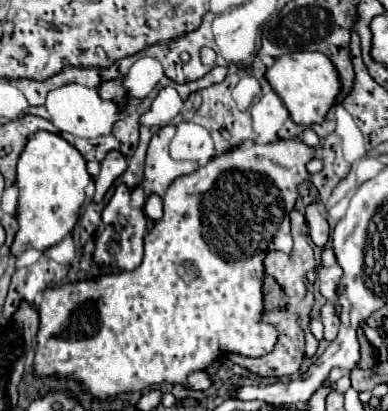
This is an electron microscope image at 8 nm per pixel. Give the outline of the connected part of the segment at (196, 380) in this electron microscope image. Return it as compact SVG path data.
M203 370L195 371L187 378L187 386L191 390L207 390L211 386L211 376Z

